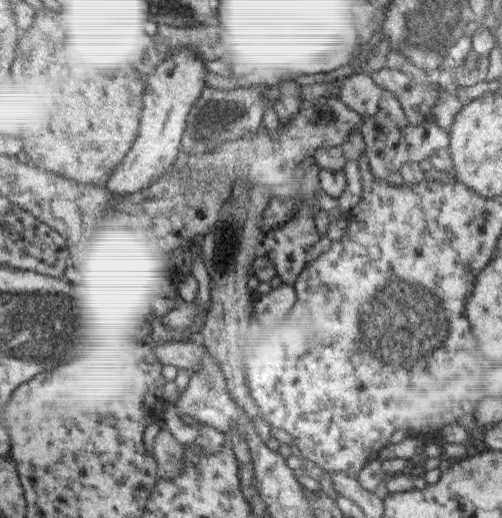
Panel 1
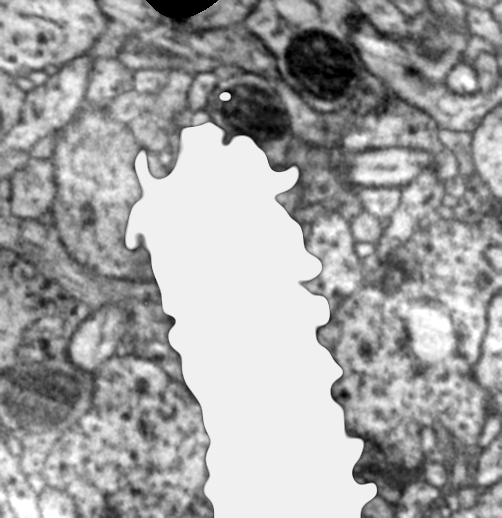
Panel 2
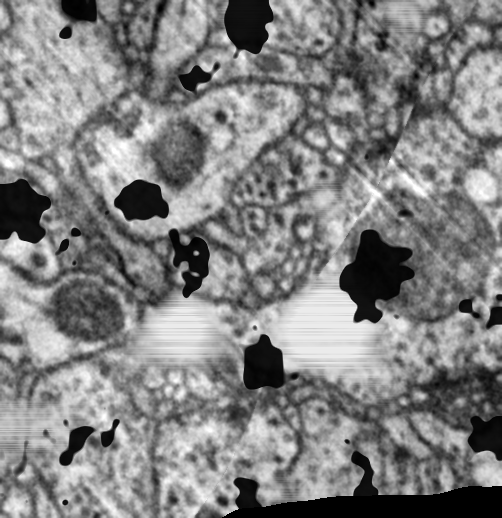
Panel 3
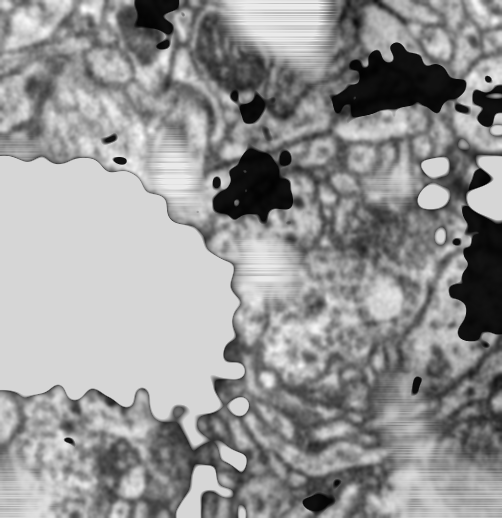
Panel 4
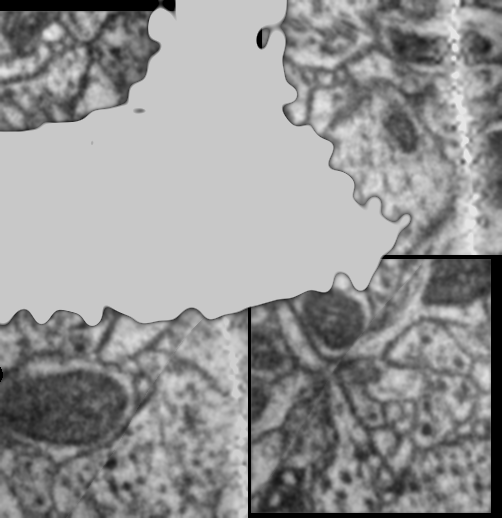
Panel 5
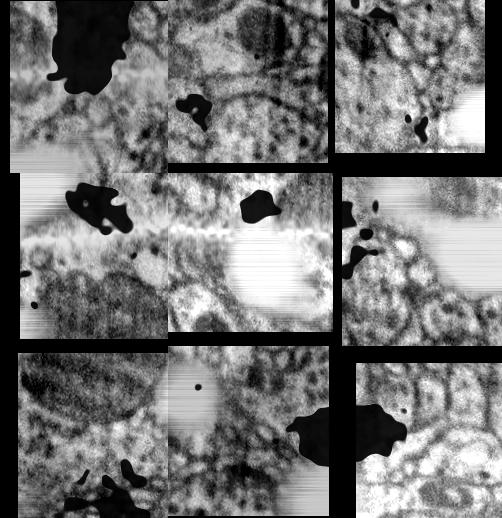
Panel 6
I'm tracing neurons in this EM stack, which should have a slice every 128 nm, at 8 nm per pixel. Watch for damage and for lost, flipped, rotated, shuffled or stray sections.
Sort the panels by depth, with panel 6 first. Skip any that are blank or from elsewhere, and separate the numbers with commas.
6, 3, 1, 5, 2, 4

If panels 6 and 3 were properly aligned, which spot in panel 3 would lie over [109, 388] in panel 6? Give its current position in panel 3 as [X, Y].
[437, 286]

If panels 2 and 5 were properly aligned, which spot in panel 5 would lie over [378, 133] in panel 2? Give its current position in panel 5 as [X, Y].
[404, 354]

